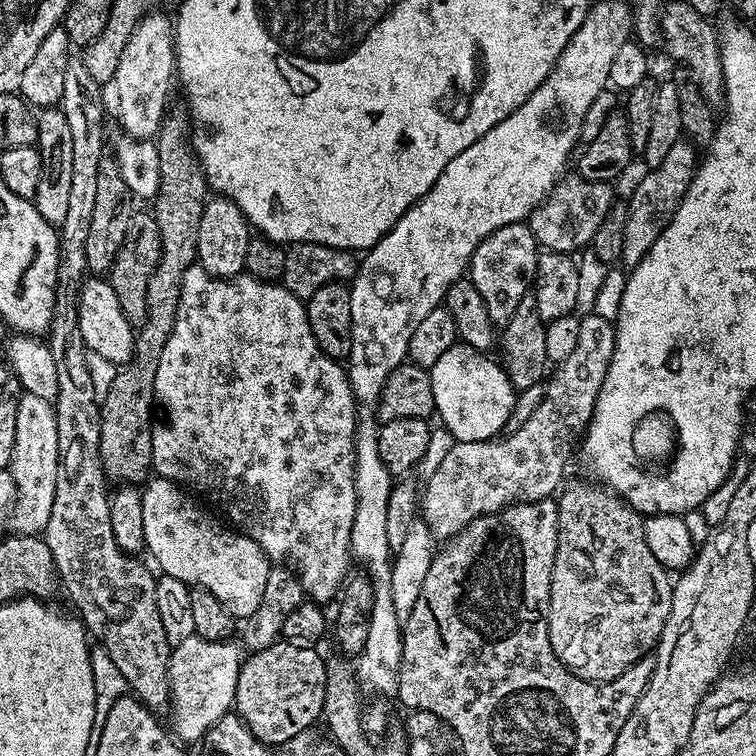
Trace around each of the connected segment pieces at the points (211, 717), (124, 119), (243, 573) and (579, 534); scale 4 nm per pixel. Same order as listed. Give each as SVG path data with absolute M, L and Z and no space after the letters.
M191 636L179 641L172 649L168 681L170 682L171 727L181 741L200 741L207 735L210 726L226 713L233 711L236 702L238 674L242 663L242 648L239 643L228 640L207 640Z
M153 10L143 16L134 26L134 34L130 34L130 42L126 42L122 50L122 58L118 58L118 70L114 81L116 88L116 110L120 114L120 124L123 131L134 140L151 141L160 130L160 123L164 121L168 104L168 91L174 88L176 74L176 34L174 20L167 16L164 10Z
M164 477L152 478L142 488L142 523L146 530L144 543L147 555L152 555L151 563L159 564L165 575L178 578L192 588L204 588L212 594L237 620L250 618L262 599L266 580L272 567L271 561L261 547L244 533L231 527L226 528L214 515L202 514L196 506L184 506L183 489Z
M599 482L591 483L572 485L569 483L559 493L556 500L556 513L558 514L558 534L556 537L558 538L558 546L556 547L556 557L552 567L552 581L550 582L548 630L550 646L553 647L554 654L560 659L565 668L572 671L575 676L580 677L582 680L607 682L619 678L631 664L638 662L655 649L656 643L660 641L662 626L666 626L666 618L670 614L674 580L669 569L661 566L658 558L654 558L654 554L650 554L650 546L646 546L646 538L644 537L645 517L637 512L635 508L631 508L624 497L617 496L612 489L604 487Z

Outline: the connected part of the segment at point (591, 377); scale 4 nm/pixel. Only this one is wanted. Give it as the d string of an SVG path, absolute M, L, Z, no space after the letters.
M585 315L581 319L578 346L574 346L570 358L555 365L552 381L550 376L538 410L520 428L511 429L505 440L452 443L450 454L442 458L438 470L427 477L428 485L422 488L422 519L431 528L433 537L456 536L479 516L501 512L511 504L549 499L565 483L564 471L572 456L572 443L587 433L592 422L594 406L616 345L615 323L609 317L607 320L598 315Z

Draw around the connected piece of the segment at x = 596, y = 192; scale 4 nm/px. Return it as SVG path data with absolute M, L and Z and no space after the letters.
M578 174L565 175L553 186L552 193L532 211L526 221L537 245L549 252L569 254L587 249L594 234L598 234L598 226L602 226L606 214L612 209L612 187L613 185L608 182L584 180Z

